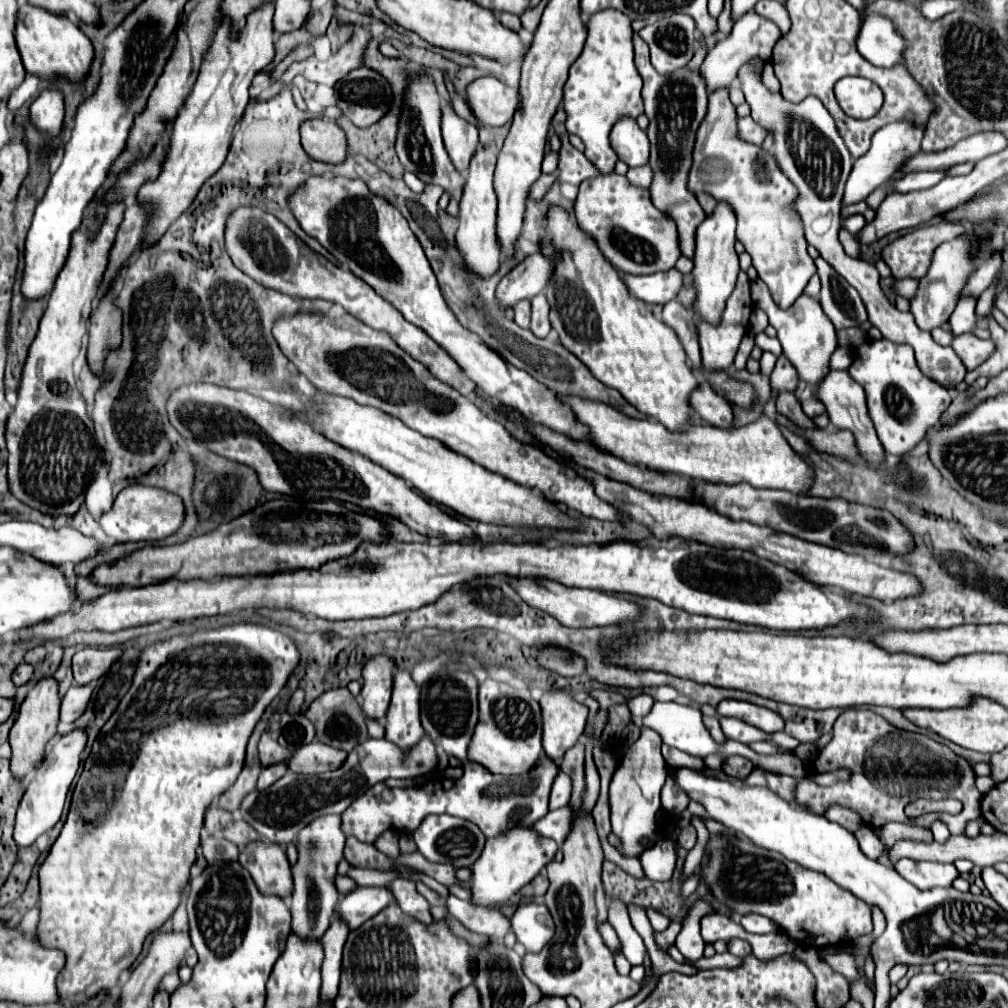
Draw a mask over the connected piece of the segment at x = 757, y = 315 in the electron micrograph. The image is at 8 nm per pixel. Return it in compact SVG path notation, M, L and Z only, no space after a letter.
M758 308L754 309L752 316L750 316L750 330L752 330L754 334L758 334L758 332L762 332L766 326L768 326L766 314Z

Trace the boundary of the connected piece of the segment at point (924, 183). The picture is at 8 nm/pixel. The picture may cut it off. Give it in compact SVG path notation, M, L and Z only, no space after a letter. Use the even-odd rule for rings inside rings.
M912 172L906 178L894 182L894 192L912 192L922 188L932 188L944 178L944 172Z

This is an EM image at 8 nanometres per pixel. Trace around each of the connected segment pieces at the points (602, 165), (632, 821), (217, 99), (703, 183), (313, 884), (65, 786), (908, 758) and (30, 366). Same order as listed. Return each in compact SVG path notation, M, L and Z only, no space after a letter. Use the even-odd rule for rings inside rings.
M616 10L596 12L586 22L588 38L582 54L570 66L570 76L564 84L562 108L566 112L566 130L576 134L586 144L586 158L598 168L600 174L612 174L618 162L612 146L608 144L608 134L618 120L618 116L637 118L644 113L641 96L643 80L634 66L632 48L632 28L630 18Z
M642 726L638 742L634 742L618 762L618 768L610 782L610 822L612 832L620 838L618 850L622 856L640 856L646 850L644 838L650 838L652 842L662 838L662 832L656 826L656 812L660 810L660 790L666 782L666 762L660 746L660 734L652 732L652 728Z
M272 2L252 12L238 40L230 40L228 20L218 28L208 56L202 62L200 76L192 88L192 94L188 96L188 100L178 112L178 118L174 120L170 150L162 174L156 182L146 182L138 192L138 202L150 208L148 234L142 248L156 242L164 234L164 228L168 228L172 220L176 220L182 212L188 210L202 182L208 180L224 164L232 140L232 128L242 118L248 104L250 82L256 72L266 68L274 58L272 12Z
M728 88L710 92L708 114L696 136L688 188L692 192L708 192L716 200L724 200L734 208L738 218L738 240L752 256L752 266L756 268L760 280L768 286L774 302L786 310L802 292L810 296L818 296L820 292L820 278L814 274L814 260L806 252L808 244L800 218L790 208L796 198L796 188L780 172L776 162L770 162L770 156L764 156L760 148L738 140L734 120L736 112L728 100Z
M320 816L312 820L312 824L302 828L296 842L298 842L300 856L298 862L292 866L292 874L294 874L292 928L302 936L320 938L328 930L330 918L338 904L338 892L332 880L336 876L336 864L342 858L342 850L346 842L340 816Z
M72 730L64 736L60 736L60 740L54 744L48 758L42 762L40 770L36 772L36 778L28 784L28 788L24 792L24 798L22 798L22 802L18 806L18 812L16 812L14 840L16 840L18 846L22 846L22 848L32 846L38 836L52 830L56 826L56 822L60 820L70 784L72 784L72 780L78 772L78 766L80 766L84 746L86 746L84 730Z
M864 706L846 708L838 716L832 740L818 754L814 764L814 772L828 772L830 768L838 766L846 766L852 770L852 778L848 782L838 782L828 788L814 784L806 776L798 780L796 800L800 804L806 804L806 808L816 814L824 814L828 804L836 802L856 810L862 816L864 824L868 824L870 828L882 828L888 822L906 822L930 828L930 822L934 818L946 818L946 814L908 818L904 814L906 802L918 798L956 798L964 804L964 808L958 816L950 816L950 834L964 834L966 824L980 818L982 794L976 790L972 768L964 758L956 756L948 746L942 746L928 736L894 728L882 716L874 714Z
M104 190L88 206L82 228L72 236L68 260L56 278L48 306L40 318L38 334L22 368L16 406L6 420L10 492L26 506L50 516L74 516L84 504L90 482L104 464L102 448L96 442L94 422L72 372L74 360L80 354L82 336L86 334L86 320L90 320L92 314L92 300L98 292L98 284L108 264L108 252L124 214L124 204L112 204L98 236L90 242L86 238L86 226L92 216L96 216L96 200L102 194Z

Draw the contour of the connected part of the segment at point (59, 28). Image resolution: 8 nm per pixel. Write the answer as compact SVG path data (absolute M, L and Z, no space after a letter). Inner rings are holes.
M24 4L18 8L16 44L22 56L24 68L42 78L66 76L70 80L82 80L94 58L92 44L76 24L72 24L64 14L54 14L54 12L48 12L46 8L36 8L30 4Z

